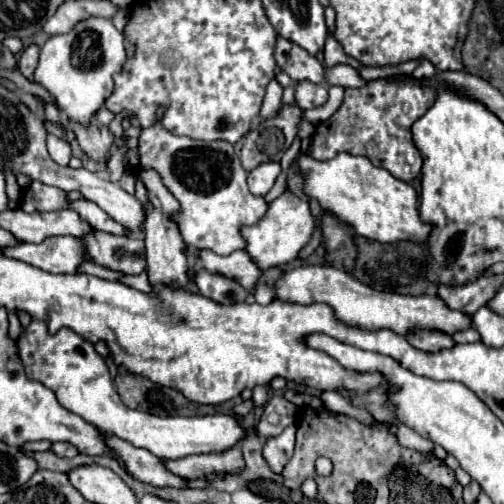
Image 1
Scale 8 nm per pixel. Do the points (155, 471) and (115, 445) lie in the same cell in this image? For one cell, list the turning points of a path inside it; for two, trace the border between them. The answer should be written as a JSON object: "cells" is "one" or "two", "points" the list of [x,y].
{"cells":"one","points":[[144,473]]}

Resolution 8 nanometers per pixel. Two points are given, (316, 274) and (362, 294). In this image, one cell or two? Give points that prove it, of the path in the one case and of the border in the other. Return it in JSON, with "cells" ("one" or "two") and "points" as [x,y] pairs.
{"cells":"one","points":[[343,297],[357,304]]}

